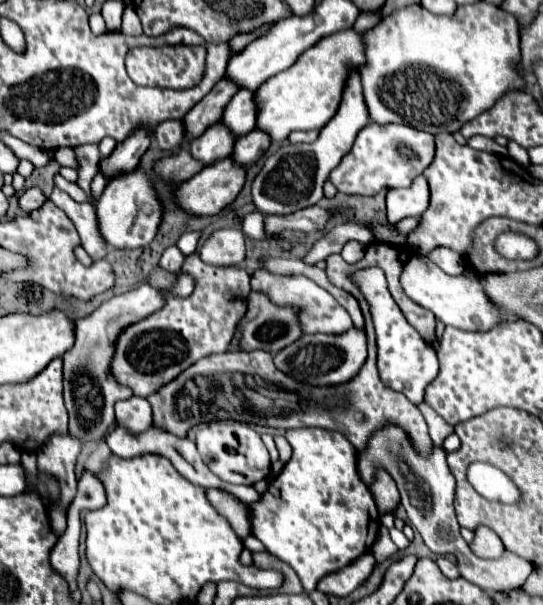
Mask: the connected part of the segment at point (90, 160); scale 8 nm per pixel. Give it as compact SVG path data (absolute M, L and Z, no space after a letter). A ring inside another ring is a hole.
M79 146L75 150L77 158L81 158L81 170L79 170L79 186L85 190L87 194L87 202L93 204L93 196L91 196L91 182L95 178L95 174L99 172L99 164L101 164L101 154L99 148L93 146Z

